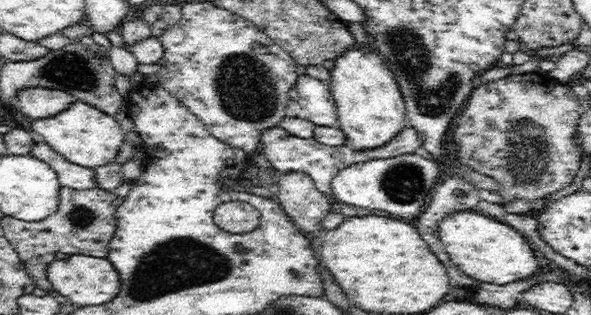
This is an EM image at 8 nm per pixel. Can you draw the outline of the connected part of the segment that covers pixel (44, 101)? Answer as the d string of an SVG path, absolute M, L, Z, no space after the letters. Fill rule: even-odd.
M24 87L17 93L19 107L26 117L46 119L58 115L74 103L74 96L47 87Z

